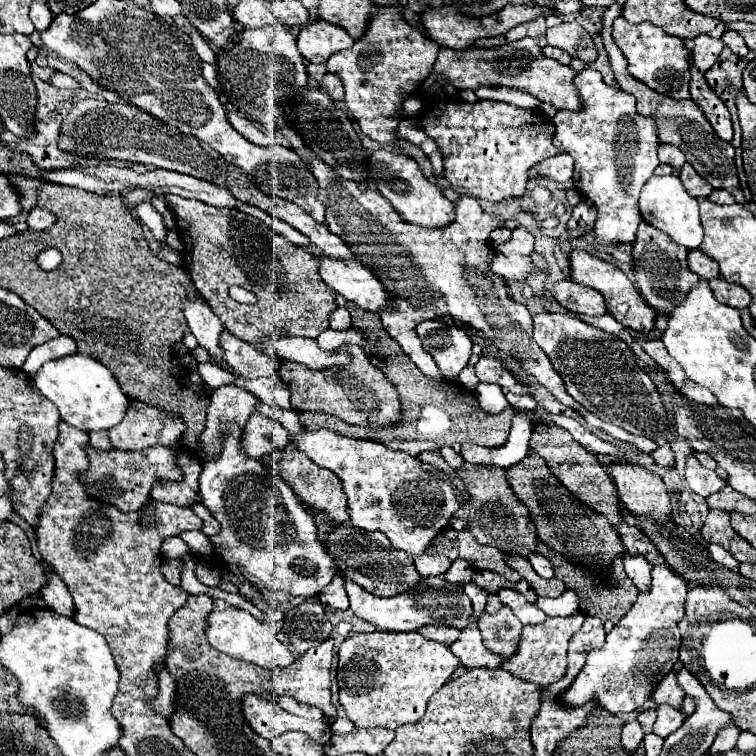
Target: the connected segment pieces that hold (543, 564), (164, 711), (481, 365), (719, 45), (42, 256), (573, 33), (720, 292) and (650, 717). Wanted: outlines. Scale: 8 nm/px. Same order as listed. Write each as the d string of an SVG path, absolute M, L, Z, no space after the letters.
M538 552L526 556L526 560L532 564L532 568L536 570L538 576L542 578L552 578L554 576L554 568L552 568L552 562L546 558L546 556L540 556Z
M160 668L158 676L160 676L160 694L152 700L152 706L156 712L168 718L174 712L174 682L166 668Z
M480 356L478 364L474 366L476 370L476 376L480 378L480 382L492 382L492 384L498 384L502 388L508 388L512 390L514 394L524 394L526 388L516 382L516 378L504 368L504 364L498 360L498 358L486 358L486 356Z
M700 34L694 38L694 50L692 50L692 60L694 66L702 72L706 72L708 68L712 68L712 64L718 60L720 52L724 48L722 40L712 40L706 34Z
M44 250L44 252L40 252L38 258L36 258L36 264L38 264L42 270L56 270L60 262L62 262L62 258L60 258L60 254L58 254L56 250Z
M560 24L546 30L546 40L550 46L556 46L560 50L566 50L572 58L580 58L582 62L594 62L596 60L596 48L590 38L590 34L580 24Z
M714 278L708 284L710 284L716 300L726 304L726 306L740 310L740 308L746 308L750 304L750 294L740 284L730 284L724 278Z
M648 708L648 710L642 710L638 712L638 722L642 724L642 730L648 734L648 732L653 732L654 725L654 710Z

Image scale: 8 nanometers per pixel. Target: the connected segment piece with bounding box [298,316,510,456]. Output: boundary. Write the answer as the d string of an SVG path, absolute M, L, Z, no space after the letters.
M372 316L372 330L370 328L358 328L358 330L362 334L366 334L366 344L362 348L364 348L368 360L372 362L372 366L376 366L378 370L384 372L384 376L396 386L396 390L400 394L402 420L392 428L372 428L372 426L348 424L332 414L324 416L320 412L300 412L298 416L300 416L300 422L304 428L306 426L308 428L326 426L326 428L338 432L340 436L382 442L384 446L388 446L392 450L402 450L412 456L424 452L424 450L436 450L440 444L452 446L454 442L458 442L458 444L472 442L472 444L482 444L482 446L500 446L506 442L506 436L510 430L510 410L506 410L502 416L490 416L478 406L474 394L470 394L468 388L454 384L454 390L452 390L444 382L426 378L414 366L414 362L402 352L402 348L396 344L396 340L392 340L388 336L388 332L382 328L380 316Z

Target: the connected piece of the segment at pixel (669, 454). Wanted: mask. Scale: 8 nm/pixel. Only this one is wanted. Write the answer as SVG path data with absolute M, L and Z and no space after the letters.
M666 444L666 446L658 446L654 452L652 452L652 458L660 464L660 466L674 466L674 452L672 448Z

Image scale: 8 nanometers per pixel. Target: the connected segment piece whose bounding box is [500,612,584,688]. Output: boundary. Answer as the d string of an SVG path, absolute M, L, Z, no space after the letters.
M576 612L576 614L564 616L564 618L562 616L546 618L546 622L538 624L538 626L524 626L522 634L520 634L520 640L518 640L518 646L516 646L516 654L512 654L510 658L502 656L500 668L518 676L520 680L534 682L542 688L556 682L566 672L568 642L574 636L574 632L580 630L582 624L584 624L584 614Z

